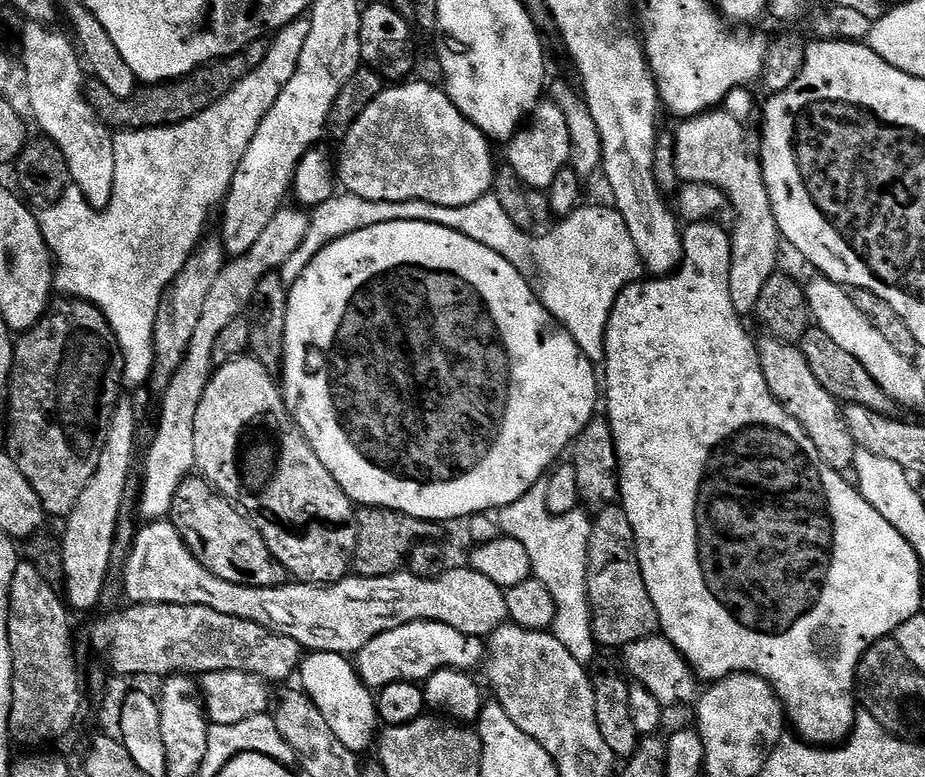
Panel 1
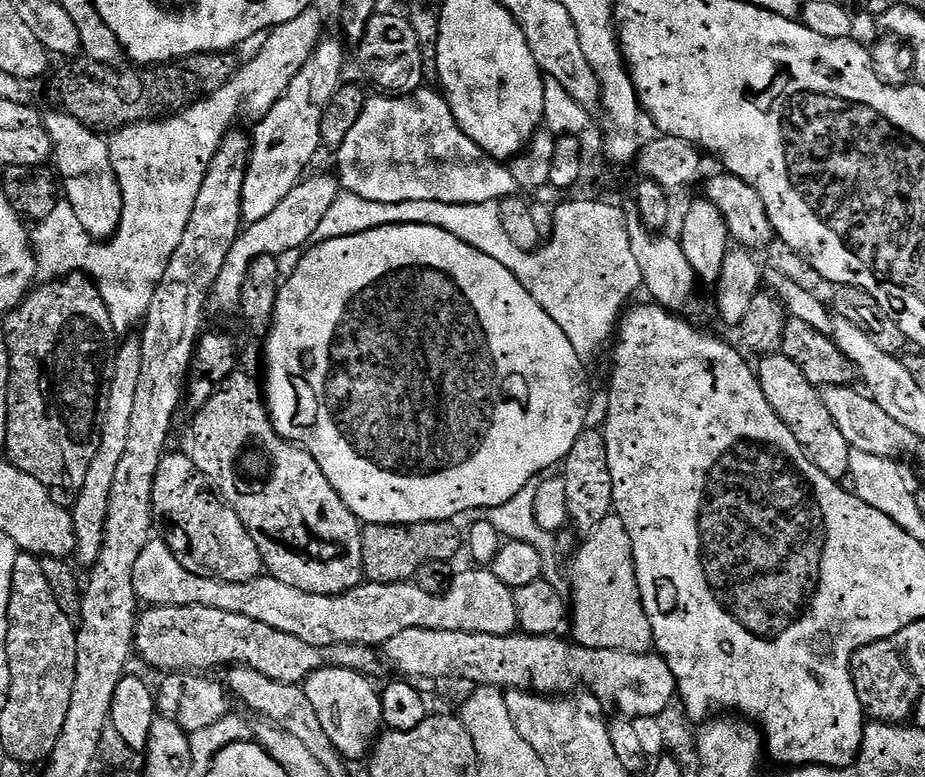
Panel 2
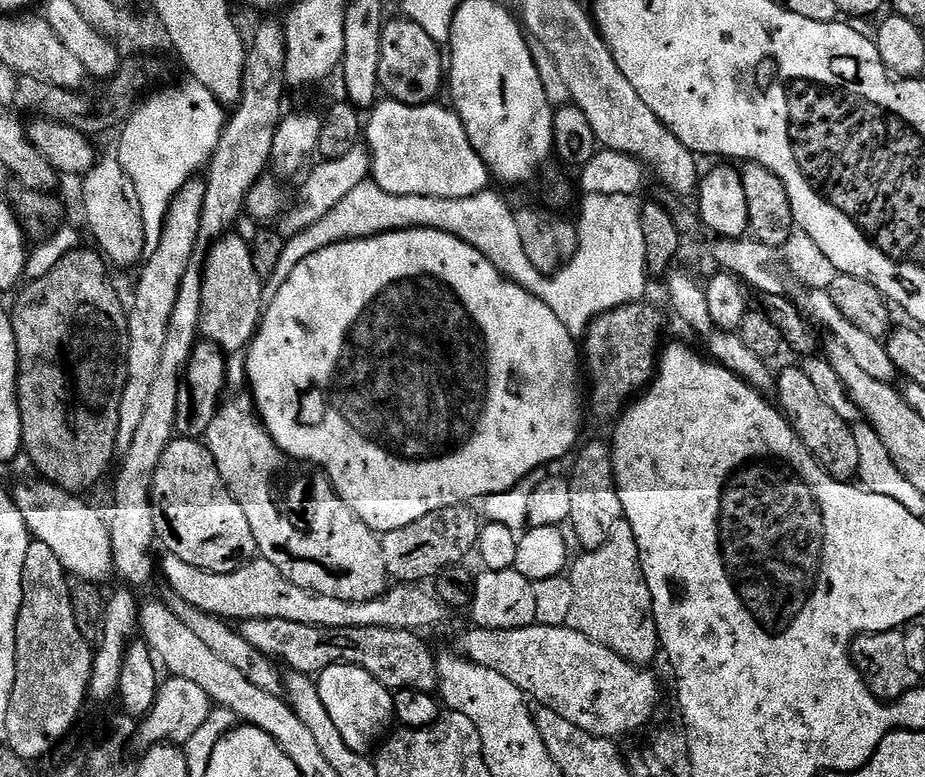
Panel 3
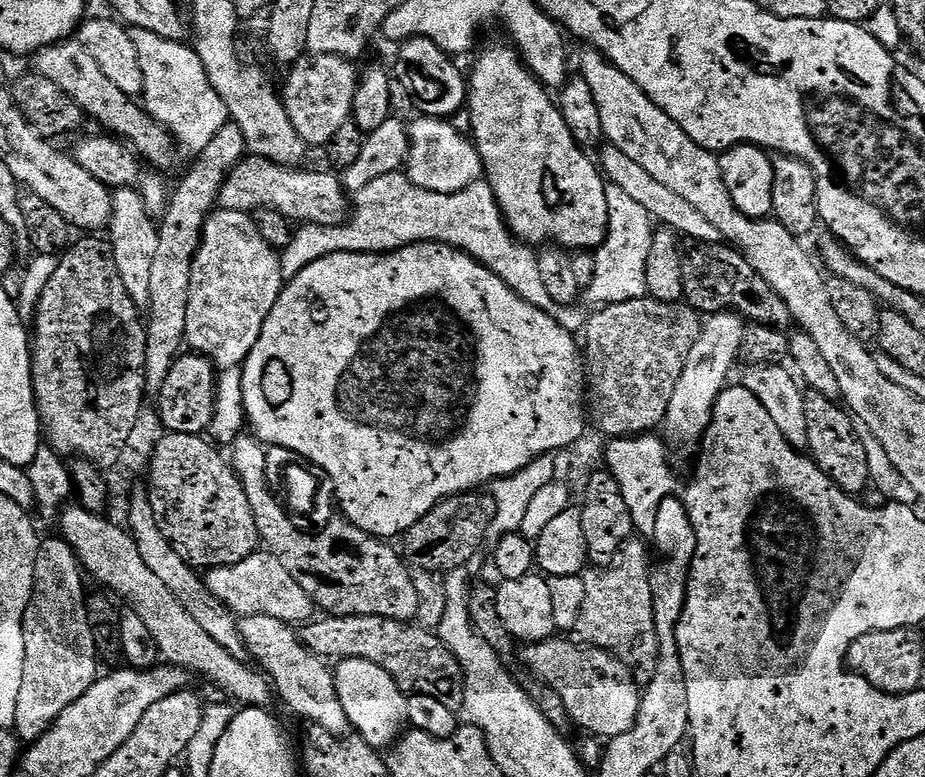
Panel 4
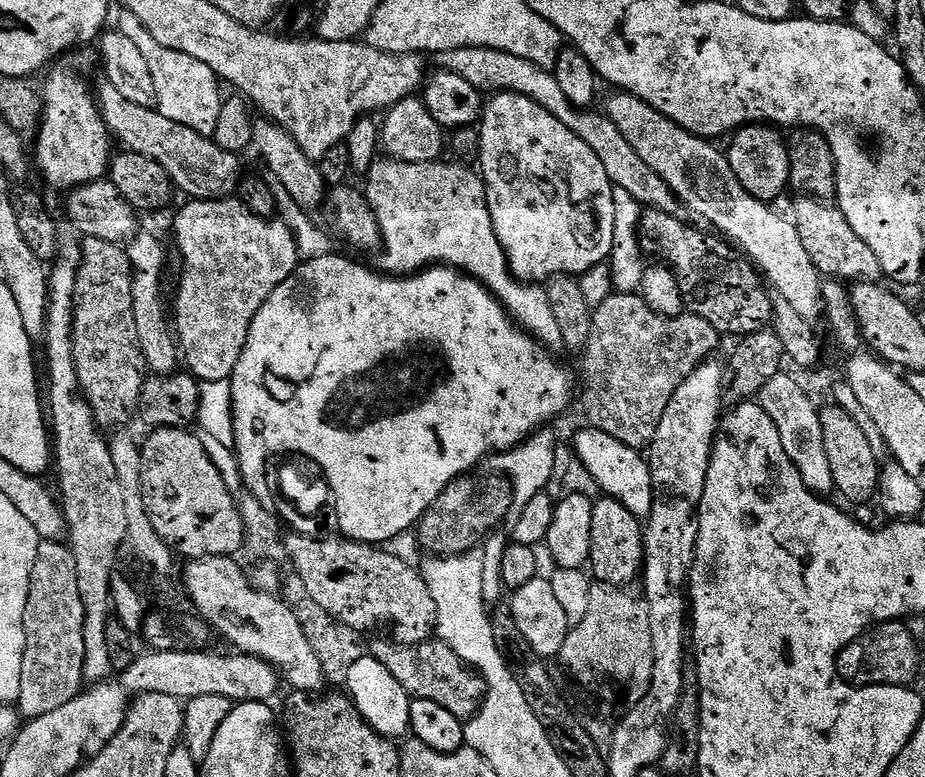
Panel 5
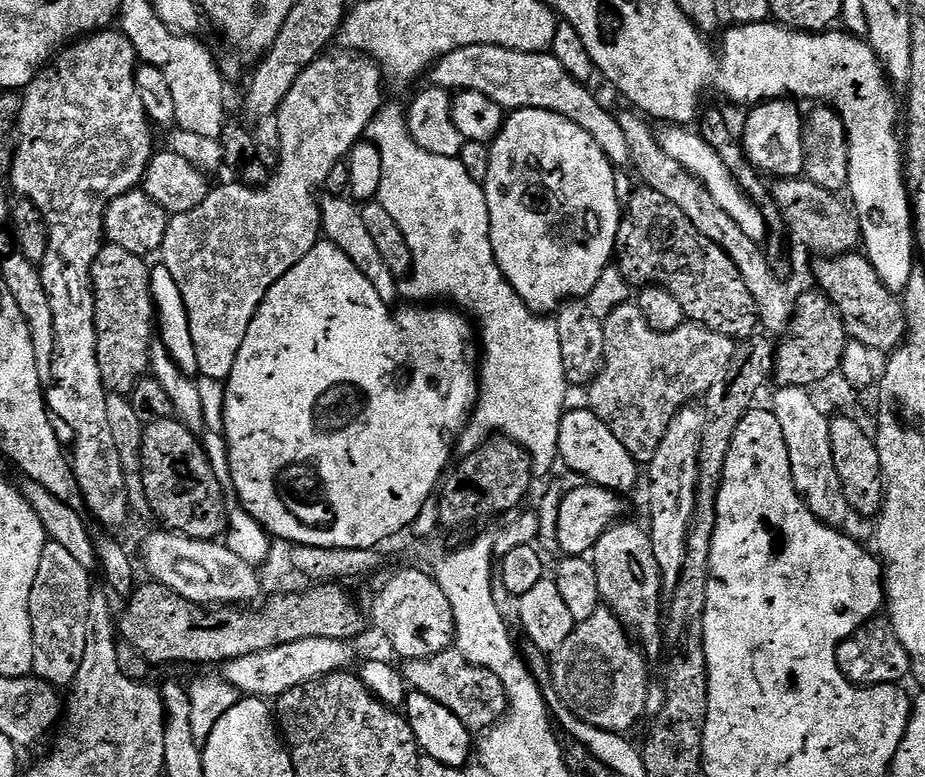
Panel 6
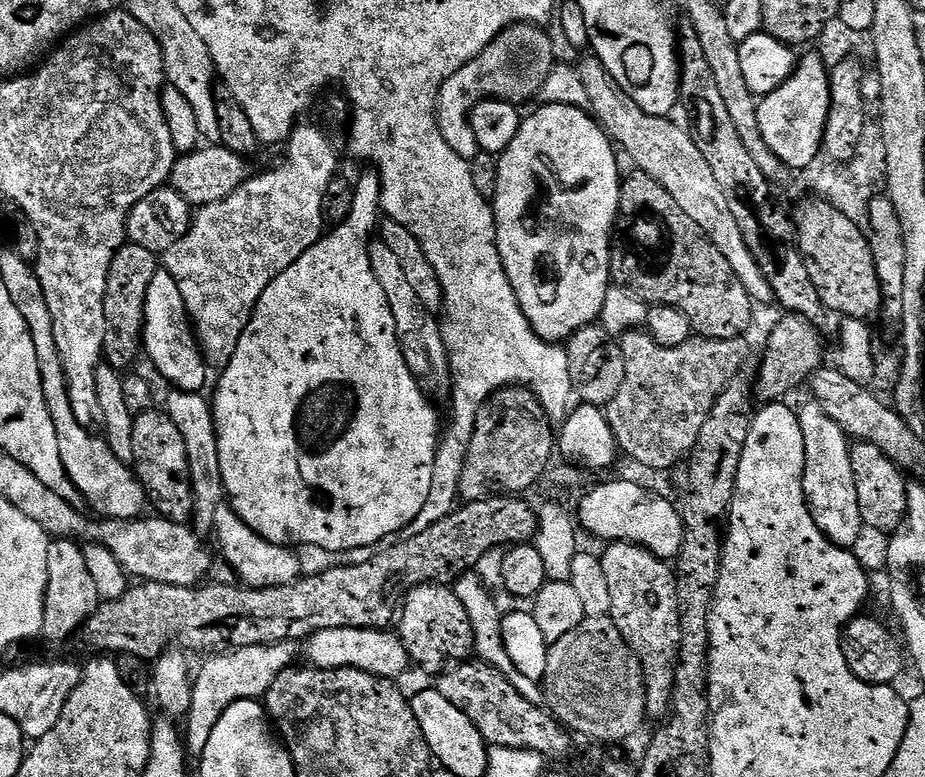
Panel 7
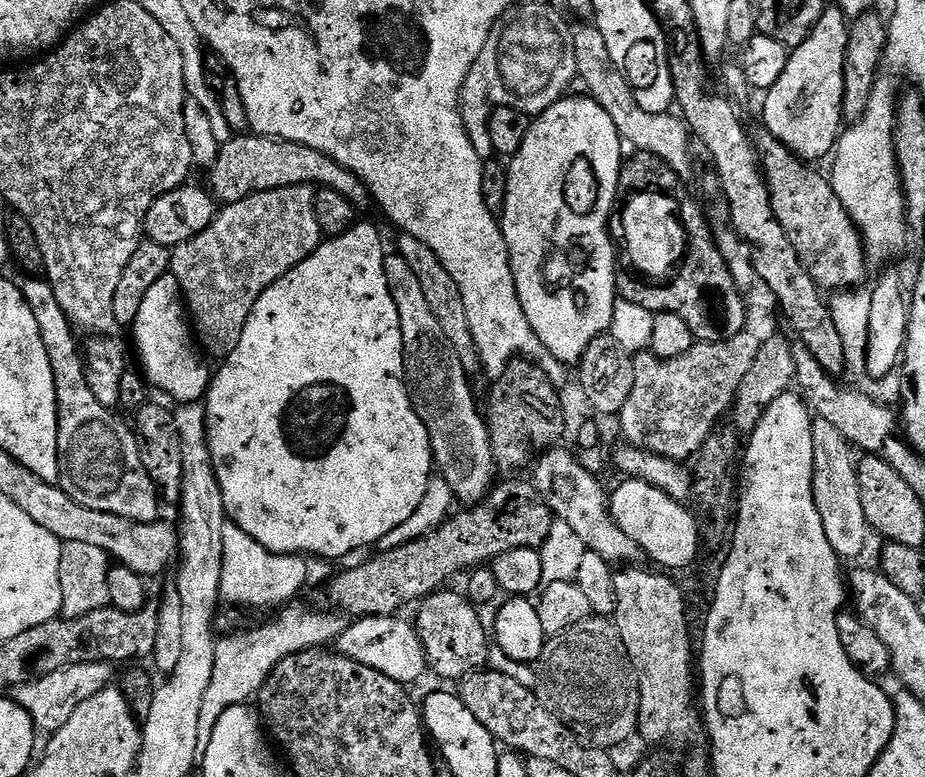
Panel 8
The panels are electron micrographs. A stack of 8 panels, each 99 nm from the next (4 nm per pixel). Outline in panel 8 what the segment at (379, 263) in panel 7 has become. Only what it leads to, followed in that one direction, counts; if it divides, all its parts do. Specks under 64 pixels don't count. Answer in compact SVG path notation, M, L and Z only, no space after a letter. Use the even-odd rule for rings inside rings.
M398 254L385 255L383 262L394 306L398 306L398 322L404 347L404 379L408 381L408 394L412 398L414 410L418 418L422 418L424 428L428 431L435 471L440 478L449 483L450 490L461 505L475 506L492 491L498 469L488 433L488 421L482 415L481 405L480 408L476 405L476 396L472 393L471 382L468 381L471 380L470 373L462 366L462 358L458 358L454 346L450 346L450 338L446 338L442 326L438 326L438 318L434 318L430 311L422 286L418 283L414 270L410 270L406 258Z

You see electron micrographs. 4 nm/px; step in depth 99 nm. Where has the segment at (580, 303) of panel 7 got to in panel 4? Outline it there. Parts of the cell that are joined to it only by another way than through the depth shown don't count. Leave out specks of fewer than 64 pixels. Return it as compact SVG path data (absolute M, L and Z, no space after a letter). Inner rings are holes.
M515 47L488 48L476 60L468 80L466 109L472 115L471 139L483 164L504 221L517 240L529 245L556 245L565 250L596 250L607 238L606 180L597 161L587 156L560 113L557 101L524 64Z

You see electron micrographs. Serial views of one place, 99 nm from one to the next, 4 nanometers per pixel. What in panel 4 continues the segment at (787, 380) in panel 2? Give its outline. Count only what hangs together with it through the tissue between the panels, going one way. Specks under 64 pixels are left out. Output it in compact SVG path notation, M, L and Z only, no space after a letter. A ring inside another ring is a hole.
M812 394L807 397L806 420L810 455L817 466L834 481L837 489L849 494L860 494L864 487L868 488L871 474L864 449L865 441L860 440L856 433L857 425L853 417L837 401Z

